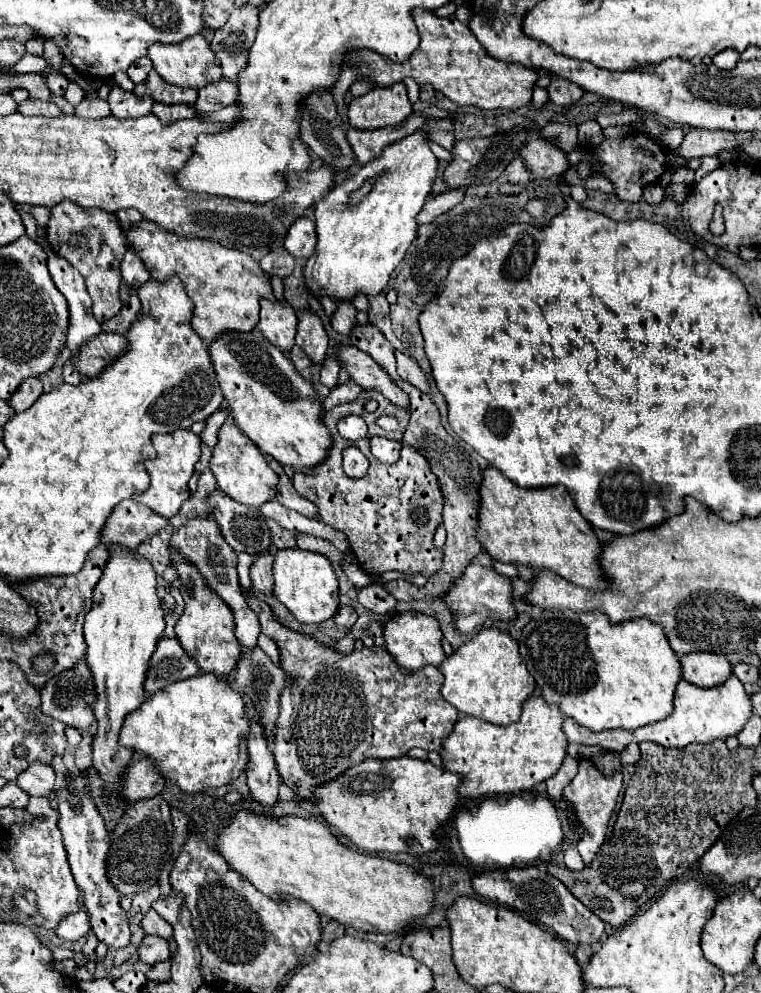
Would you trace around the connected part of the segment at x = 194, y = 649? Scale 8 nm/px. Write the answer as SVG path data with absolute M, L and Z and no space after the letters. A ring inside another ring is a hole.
M172 552L172 562L174 562L174 568L180 574L178 588L182 592L184 602L186 602L186 608L176 622L176 638L182 646L182 650L198 664L198 668L202 672L212 672L214 676L230 682L232 680L230 674L236 670L236 664L238 664L240 654L242 654L240 644L234 636L236 626L234 626L234 620L232 620L232 612L230 612L228 604L224 600L220 600L206 586L206 582L198 574L198 570L188 560L184 560L182 556Z

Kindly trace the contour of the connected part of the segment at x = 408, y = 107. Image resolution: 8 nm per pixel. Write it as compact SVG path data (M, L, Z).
M402 82L388 86L388 88L372 88L364 96L358 96L350 102L348 106L348 120L352 128L360 130L374 130L374 128L384 128L384 126L396 126L404 122L412 114L412 104L406 94L406 86Z

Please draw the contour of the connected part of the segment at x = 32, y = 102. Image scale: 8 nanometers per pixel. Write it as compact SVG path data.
M28 98L22 104L18 104L18 112L24 116L48 116L54 118L60 114L60 108L52 104L50 100L38 100L38 98Z

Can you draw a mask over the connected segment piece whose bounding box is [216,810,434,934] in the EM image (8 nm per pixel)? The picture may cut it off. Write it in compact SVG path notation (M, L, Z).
M250 810L232 812L230 818L216 832L216 852L228 862L230 868L240 872L268 898L274 898L276 902L284 900L282 896L298 898L310 904L320 916L328 916L358 932L388 934L400 930L410 920L430 912L430 904L434 900L432 884L424 876L416 874L410 866L346 848L332 836L330 828L324 822L314 818L310 820L298 816L276 818L276 816L256 814Z

